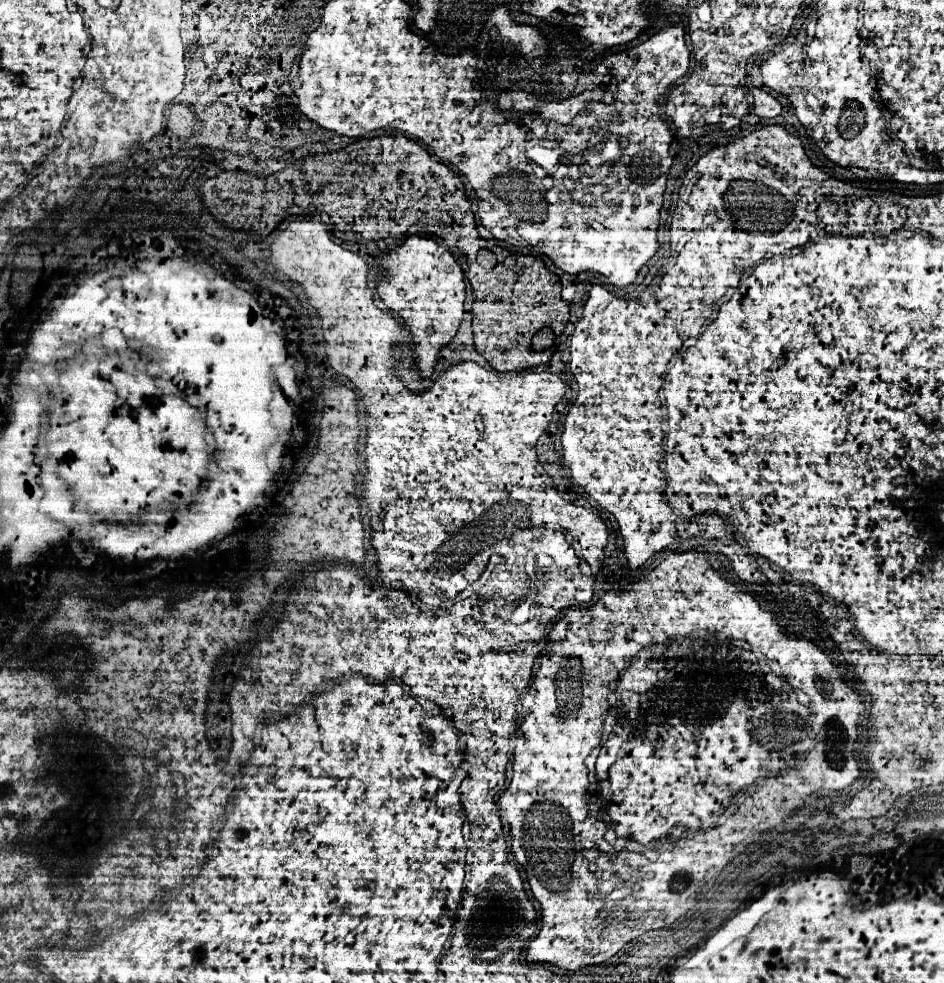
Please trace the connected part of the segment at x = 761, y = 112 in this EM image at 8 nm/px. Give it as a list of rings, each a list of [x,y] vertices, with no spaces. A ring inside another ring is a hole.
[[[754,88],[750,94],[752,94],[752,98],[754,98],[754,114],[756,114],[758,118],[768,120],[768,118],[780,116],[782,106],[780,106],[780,102],[778,102],[774,96],[770,96],[768,92],[764,92],[764,90],[760,90],[760,88]]]

